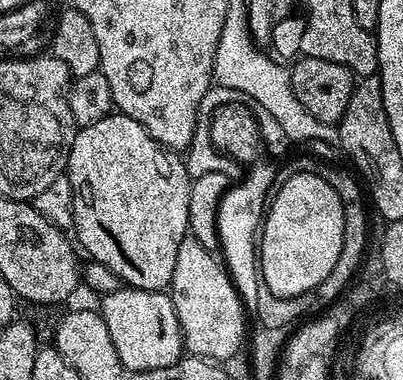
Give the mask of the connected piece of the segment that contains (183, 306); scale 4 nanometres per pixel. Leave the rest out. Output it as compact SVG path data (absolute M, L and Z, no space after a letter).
M186 237L182 245L178 245L178 261L174 261L170 294L184 346L193 356L225 361L240 351L239 347L244 343L245 304L232 283L228 268L213 252L202 249L196 239Z

